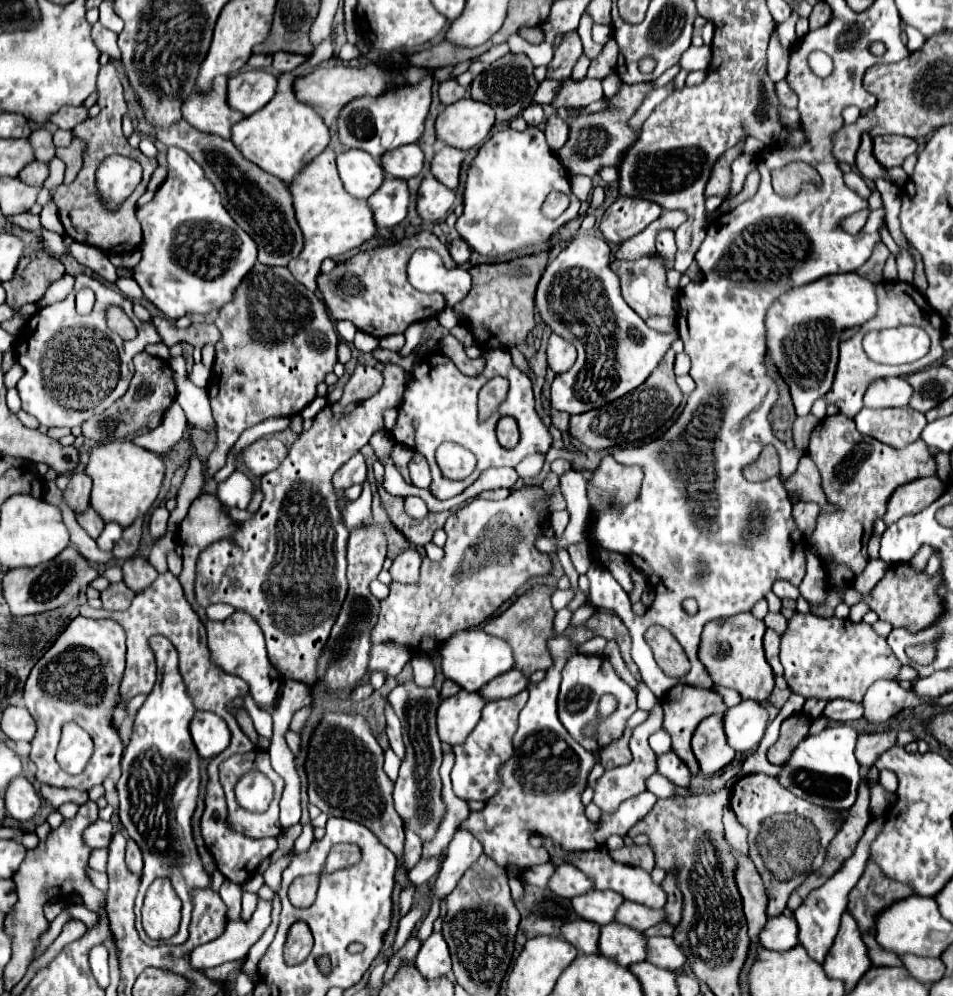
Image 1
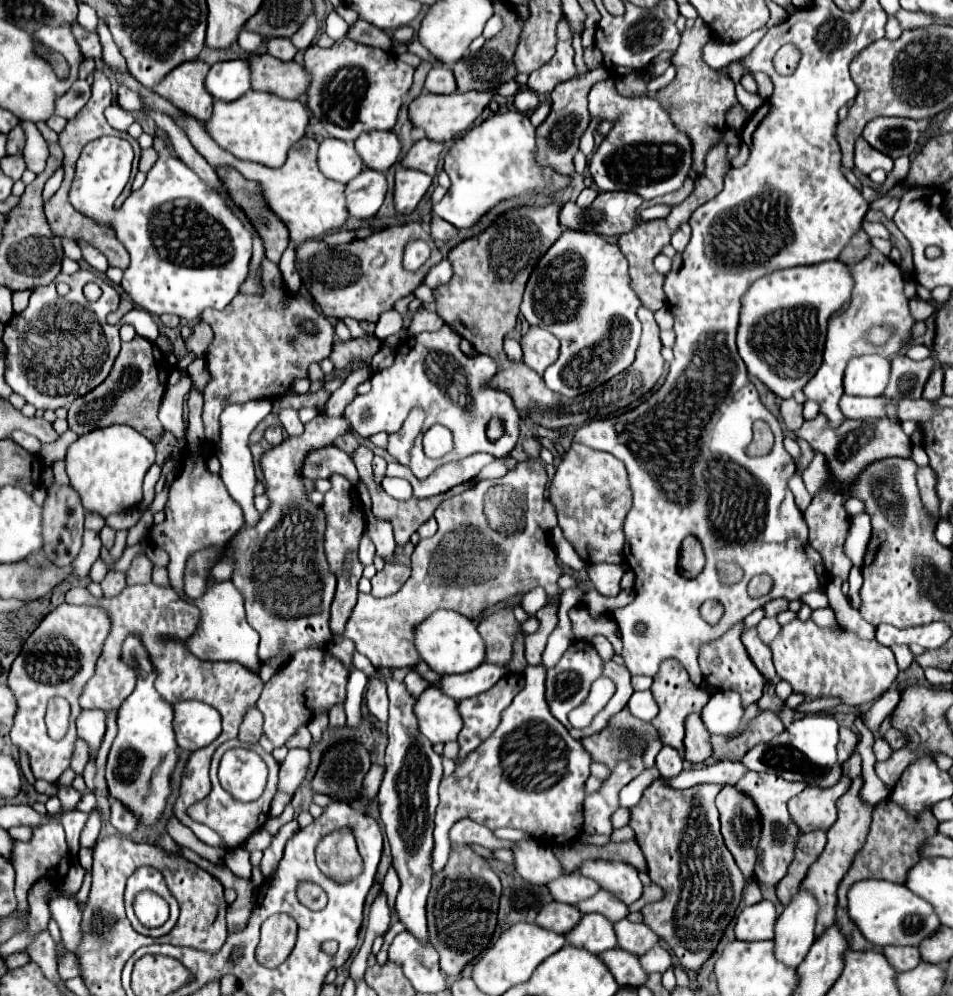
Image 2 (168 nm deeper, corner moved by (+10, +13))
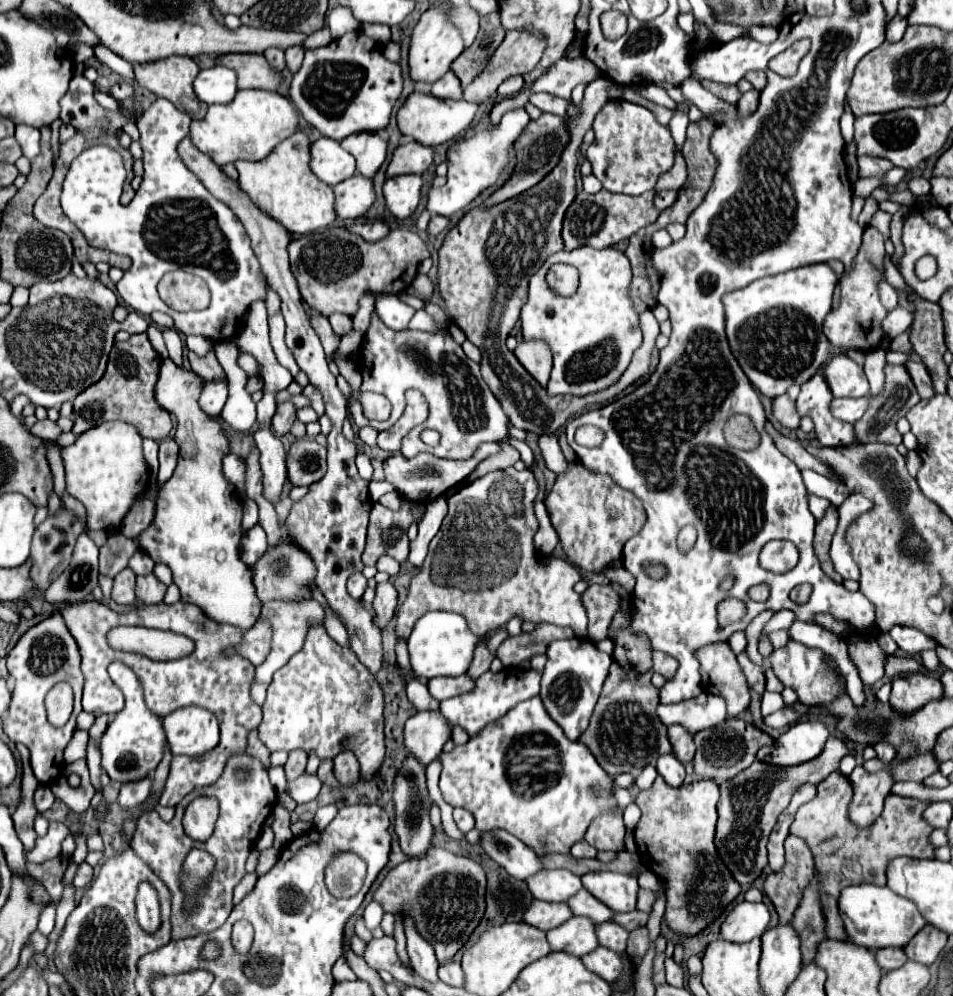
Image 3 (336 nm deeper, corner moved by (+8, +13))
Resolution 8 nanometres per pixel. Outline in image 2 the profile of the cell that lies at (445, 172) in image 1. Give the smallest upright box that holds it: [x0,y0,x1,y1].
[401,139,443,177]

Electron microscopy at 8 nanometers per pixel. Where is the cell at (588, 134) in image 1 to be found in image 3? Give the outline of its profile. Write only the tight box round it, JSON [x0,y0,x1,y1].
[481,113,569,207]

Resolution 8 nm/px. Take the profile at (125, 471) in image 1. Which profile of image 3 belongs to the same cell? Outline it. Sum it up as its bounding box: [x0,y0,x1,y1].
[61,421,149,531]

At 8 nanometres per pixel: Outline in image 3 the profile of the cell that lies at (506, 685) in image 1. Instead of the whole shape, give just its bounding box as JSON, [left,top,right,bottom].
[427,675,475,701]

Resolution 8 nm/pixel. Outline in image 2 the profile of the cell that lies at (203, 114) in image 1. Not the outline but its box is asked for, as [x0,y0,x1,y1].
[153,59,213,121]

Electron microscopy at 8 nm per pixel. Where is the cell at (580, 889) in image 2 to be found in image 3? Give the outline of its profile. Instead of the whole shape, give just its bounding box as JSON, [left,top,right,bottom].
[525,869,583,901]

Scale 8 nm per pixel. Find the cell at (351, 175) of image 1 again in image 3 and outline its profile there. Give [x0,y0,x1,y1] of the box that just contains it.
[311,137,355,185]

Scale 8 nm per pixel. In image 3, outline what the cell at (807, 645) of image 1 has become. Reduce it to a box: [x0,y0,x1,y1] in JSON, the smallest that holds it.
[769,641,841,707]

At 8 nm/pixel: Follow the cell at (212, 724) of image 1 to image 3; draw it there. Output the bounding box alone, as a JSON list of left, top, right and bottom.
[163,707,219,755]

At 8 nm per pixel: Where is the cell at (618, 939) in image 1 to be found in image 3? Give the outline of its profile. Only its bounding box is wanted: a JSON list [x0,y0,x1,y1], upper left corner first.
[547,917,597,957]

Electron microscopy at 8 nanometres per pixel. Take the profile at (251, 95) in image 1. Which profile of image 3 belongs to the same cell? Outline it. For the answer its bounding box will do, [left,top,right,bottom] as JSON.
[193,65,237,105]

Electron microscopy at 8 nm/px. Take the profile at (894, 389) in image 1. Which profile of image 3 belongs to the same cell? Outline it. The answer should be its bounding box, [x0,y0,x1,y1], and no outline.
[821,355,869,397]

